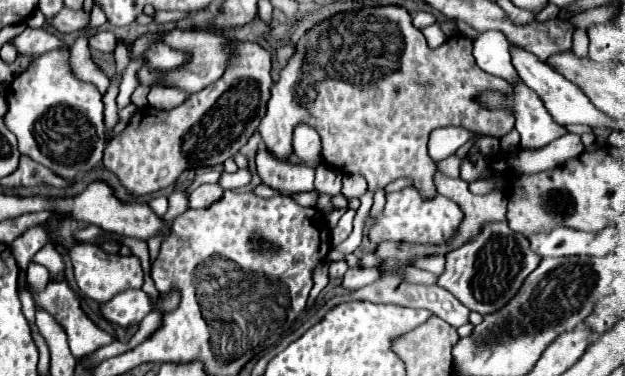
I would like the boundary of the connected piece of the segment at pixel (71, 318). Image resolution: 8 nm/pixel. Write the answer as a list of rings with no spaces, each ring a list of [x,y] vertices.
[[[65,280],[49,282],[49,286],[41,294],[33,294],[33,298],[37,306],[55,314],[57,322],[65,328],[69,348],[75,358],[81,358],[83,354],[117,340],[113,334],[101,330],[87,318],[87,314],[81,310],[79,298]]]

